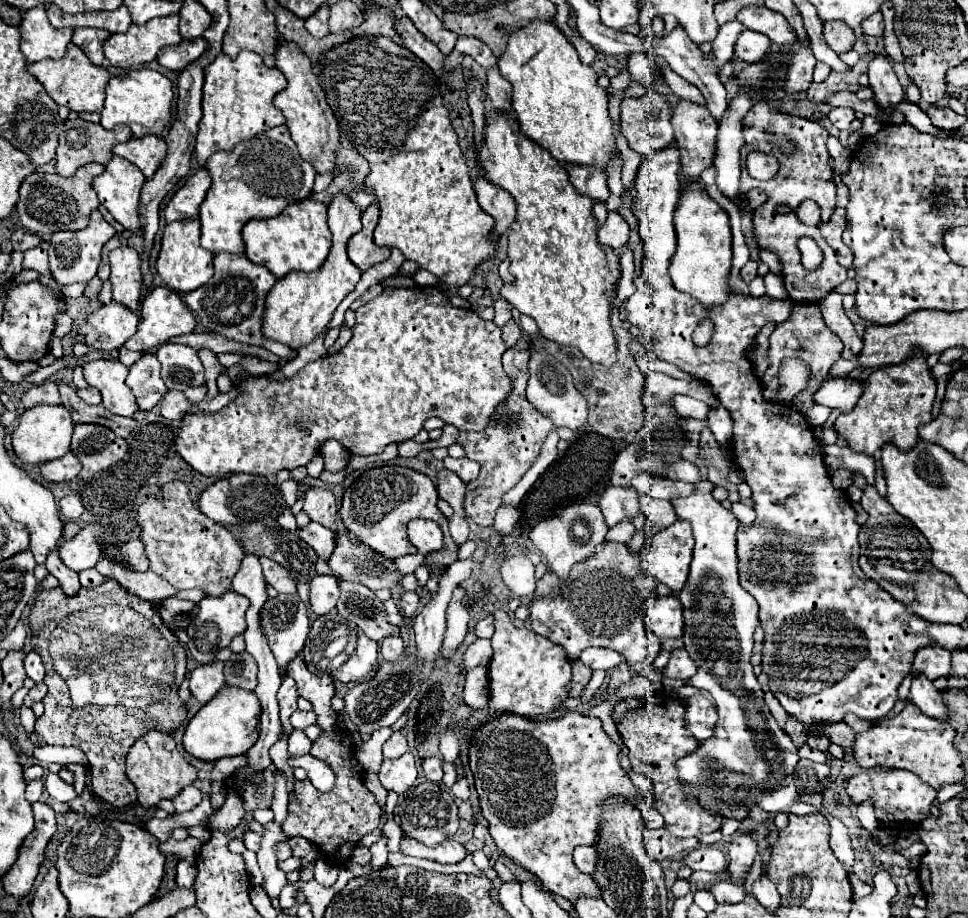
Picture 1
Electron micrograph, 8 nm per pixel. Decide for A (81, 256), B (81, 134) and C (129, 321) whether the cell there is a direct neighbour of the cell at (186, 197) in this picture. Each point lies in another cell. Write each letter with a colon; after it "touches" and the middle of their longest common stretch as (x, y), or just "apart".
A: apart
B: apart
C: apart

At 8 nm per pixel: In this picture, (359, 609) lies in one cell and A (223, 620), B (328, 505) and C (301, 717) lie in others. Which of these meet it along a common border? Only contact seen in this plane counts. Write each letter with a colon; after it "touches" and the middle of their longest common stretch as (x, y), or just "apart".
A: apart
B: apart
C: apart

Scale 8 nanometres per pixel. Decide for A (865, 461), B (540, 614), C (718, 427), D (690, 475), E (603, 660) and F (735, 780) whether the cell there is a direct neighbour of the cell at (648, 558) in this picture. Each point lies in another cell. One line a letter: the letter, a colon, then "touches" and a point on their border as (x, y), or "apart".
A: apart
B: touches (642, 571)
C: apart
D: apart
E: apart
F: touches (693, 550)

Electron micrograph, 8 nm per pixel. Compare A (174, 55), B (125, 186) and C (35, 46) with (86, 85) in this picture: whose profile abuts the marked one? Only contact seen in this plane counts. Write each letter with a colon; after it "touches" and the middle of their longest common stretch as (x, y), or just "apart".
A: apart
B: apart
C: touches (51, 57)

